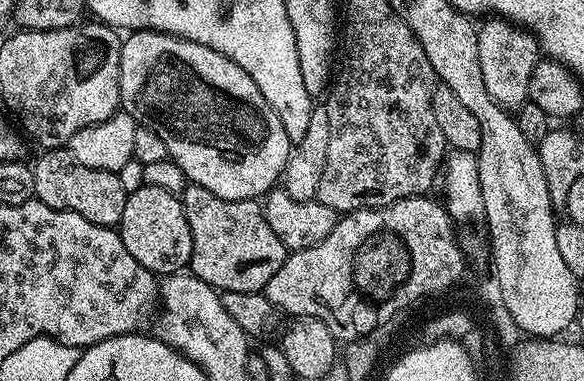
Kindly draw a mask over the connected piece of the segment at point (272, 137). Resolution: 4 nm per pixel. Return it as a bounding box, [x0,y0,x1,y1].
[119,29,291,201]

